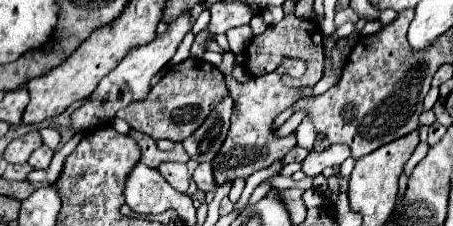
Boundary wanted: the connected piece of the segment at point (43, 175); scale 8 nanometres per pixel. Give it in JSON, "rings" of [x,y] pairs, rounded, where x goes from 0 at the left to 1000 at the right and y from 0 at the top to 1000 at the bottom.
{"rings":[[[174,593],[161,602],[135,664],[121,673],[113,726],[108,726],[99,752],[68,752],[68,761],[60,770],[60,796],[64,796],[64,805],[121,814],[121,805],[130,796],[130,779],[139,770],[139,726],[143,726],[143,708],[148,708],[148,690],[166,664],[181,611],[183,602]]]}

